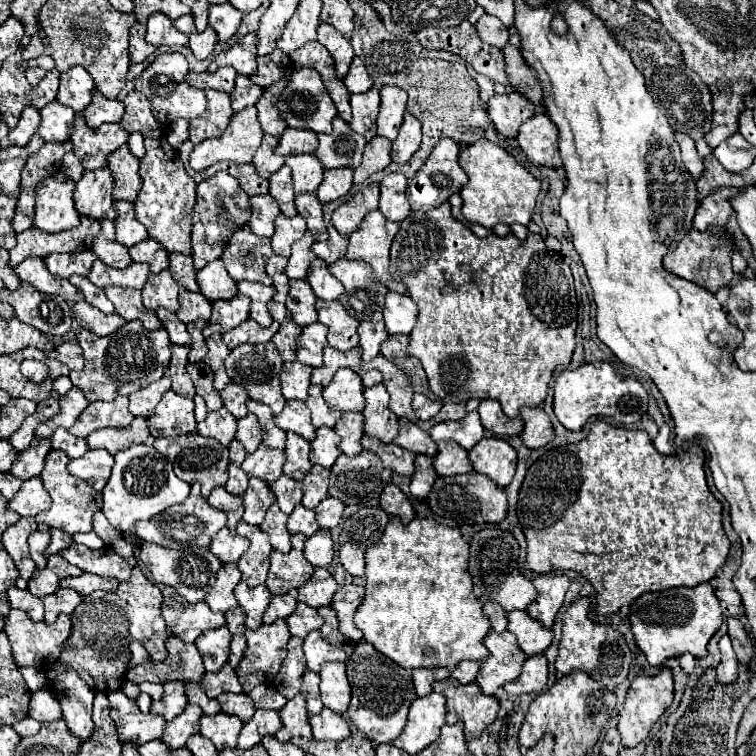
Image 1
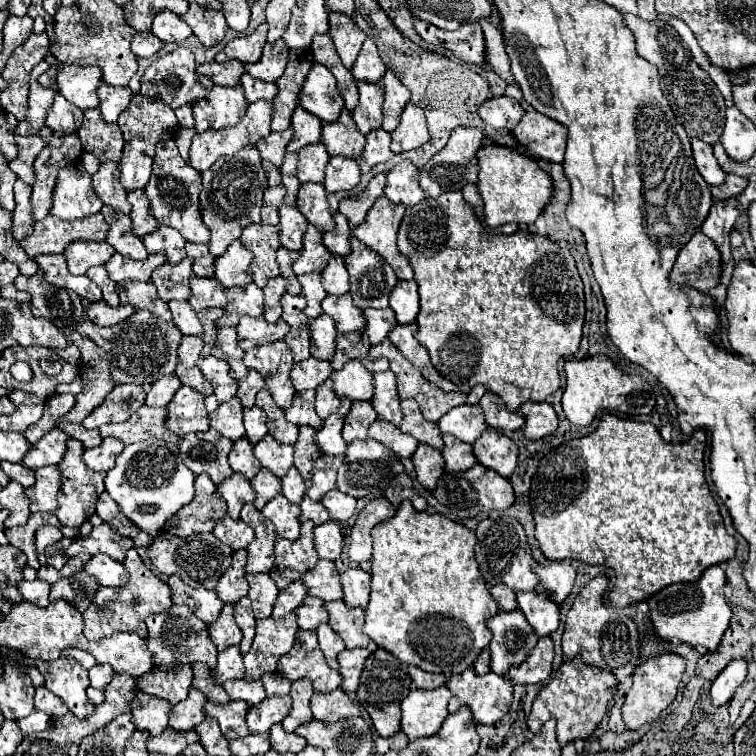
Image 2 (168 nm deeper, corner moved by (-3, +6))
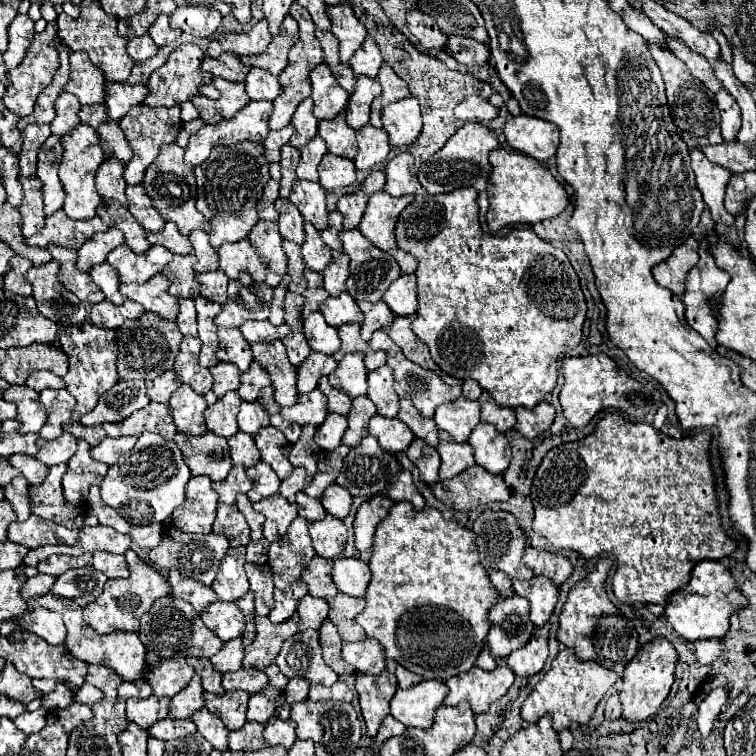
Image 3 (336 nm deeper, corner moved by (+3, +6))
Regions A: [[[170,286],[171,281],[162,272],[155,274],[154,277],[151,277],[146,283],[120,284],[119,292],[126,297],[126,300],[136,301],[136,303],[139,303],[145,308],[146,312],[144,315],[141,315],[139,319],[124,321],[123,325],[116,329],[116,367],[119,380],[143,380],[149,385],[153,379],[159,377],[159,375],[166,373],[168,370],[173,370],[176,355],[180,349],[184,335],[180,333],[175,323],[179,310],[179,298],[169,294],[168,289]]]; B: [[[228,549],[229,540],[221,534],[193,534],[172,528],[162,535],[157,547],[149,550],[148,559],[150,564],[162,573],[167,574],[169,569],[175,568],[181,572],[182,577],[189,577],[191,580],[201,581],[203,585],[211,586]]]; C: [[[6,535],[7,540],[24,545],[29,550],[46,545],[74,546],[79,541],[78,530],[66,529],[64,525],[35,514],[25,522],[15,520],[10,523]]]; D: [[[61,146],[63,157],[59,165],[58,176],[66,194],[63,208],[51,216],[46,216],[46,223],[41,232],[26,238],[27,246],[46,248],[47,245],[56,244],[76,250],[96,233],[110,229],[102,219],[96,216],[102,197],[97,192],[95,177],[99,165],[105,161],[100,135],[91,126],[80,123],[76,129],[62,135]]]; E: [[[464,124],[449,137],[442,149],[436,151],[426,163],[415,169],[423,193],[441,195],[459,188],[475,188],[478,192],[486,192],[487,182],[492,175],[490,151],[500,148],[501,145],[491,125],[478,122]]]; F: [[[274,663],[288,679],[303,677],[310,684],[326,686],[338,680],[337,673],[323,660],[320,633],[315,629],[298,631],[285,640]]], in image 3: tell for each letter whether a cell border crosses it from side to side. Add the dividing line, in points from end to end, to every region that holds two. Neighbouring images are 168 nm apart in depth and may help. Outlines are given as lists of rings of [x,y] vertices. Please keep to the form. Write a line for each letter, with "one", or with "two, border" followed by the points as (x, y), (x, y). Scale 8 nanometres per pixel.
A: two, border (146, 312), (151, 311), (169, 320), (174, 320)
B: one
C: one
D: two, border (62, 208), (65, 213), (76, 219), (88, 219), (96, 216)
E: one
F: one

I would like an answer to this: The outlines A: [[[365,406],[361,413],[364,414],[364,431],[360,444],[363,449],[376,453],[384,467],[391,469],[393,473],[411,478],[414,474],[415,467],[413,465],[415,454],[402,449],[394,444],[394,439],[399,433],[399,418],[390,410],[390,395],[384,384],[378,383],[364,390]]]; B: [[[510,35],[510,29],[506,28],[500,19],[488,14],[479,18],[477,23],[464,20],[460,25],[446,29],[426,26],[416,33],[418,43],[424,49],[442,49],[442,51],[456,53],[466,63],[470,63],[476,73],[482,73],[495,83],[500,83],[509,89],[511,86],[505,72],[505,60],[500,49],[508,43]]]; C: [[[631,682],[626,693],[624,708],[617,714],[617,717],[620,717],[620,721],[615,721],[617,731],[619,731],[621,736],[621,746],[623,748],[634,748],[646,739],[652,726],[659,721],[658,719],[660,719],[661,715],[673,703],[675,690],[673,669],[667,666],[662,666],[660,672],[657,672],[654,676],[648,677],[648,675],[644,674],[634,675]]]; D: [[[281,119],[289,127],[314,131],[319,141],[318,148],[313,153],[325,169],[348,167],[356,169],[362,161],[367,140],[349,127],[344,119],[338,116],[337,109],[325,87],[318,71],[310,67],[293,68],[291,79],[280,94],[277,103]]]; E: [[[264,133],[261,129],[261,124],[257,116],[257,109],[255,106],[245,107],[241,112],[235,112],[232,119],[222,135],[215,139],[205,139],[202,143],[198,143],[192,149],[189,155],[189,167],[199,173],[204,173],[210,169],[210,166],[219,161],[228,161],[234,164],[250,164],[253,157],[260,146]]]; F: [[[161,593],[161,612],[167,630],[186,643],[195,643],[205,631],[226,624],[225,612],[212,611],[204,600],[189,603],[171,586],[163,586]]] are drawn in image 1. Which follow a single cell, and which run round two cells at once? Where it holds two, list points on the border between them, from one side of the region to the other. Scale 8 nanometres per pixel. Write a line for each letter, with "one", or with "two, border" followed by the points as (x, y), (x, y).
A: two, border (365, 435), (373, 435), (383, 442), (393, 442)
B: two, border (475, 23), (478, 35), (485, 42), (497, 45), (500, 48)
C: one
D: two, border (337, 115), (332, 120), (329, 132), (319, 132), (317, 134)
E: one
F: one

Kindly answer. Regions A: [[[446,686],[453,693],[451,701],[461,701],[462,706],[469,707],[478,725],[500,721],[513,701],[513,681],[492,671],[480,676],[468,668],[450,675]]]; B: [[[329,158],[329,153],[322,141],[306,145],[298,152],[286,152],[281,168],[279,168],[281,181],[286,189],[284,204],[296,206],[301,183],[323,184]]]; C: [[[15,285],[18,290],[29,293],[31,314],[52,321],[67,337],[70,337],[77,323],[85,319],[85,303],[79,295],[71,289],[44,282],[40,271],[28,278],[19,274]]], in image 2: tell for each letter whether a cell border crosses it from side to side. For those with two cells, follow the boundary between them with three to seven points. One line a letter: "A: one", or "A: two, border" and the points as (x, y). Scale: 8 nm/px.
A: one
B: two, border (297, 152), (295, 173), (300, 183)
C: one

